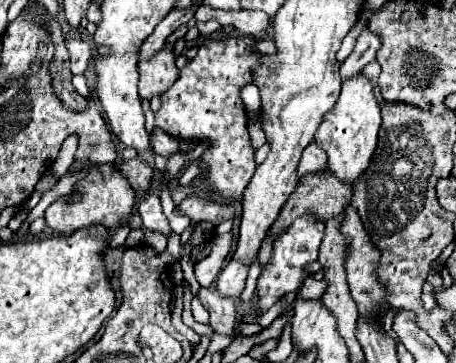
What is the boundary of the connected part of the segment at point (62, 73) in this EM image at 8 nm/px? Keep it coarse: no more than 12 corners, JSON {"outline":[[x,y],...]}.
{"outline":[[57,20],[47,22],[55,56],[49,62],[55,96],[69,110],[87,108],[71,84],[69,54]]}

